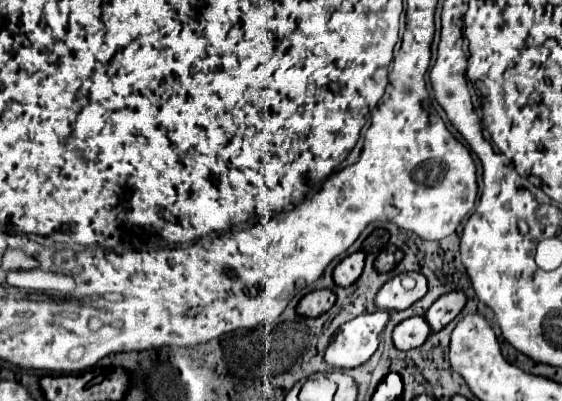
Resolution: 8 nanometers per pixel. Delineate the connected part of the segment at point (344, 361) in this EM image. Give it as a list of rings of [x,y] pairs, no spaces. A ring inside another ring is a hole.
[[[374,311],[344,323],[326,349],[326,361],[338,369],[352,369],[366,363],[378,349],[388,319],[388,311]]]

